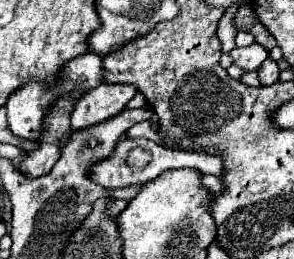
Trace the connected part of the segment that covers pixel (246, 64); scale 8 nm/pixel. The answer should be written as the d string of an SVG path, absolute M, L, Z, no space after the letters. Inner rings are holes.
M253 43L251 47L235 47L229 55L233 57L233 63L241 67L245 73L257 71L259 65L267 59L267 51L257 43Z

